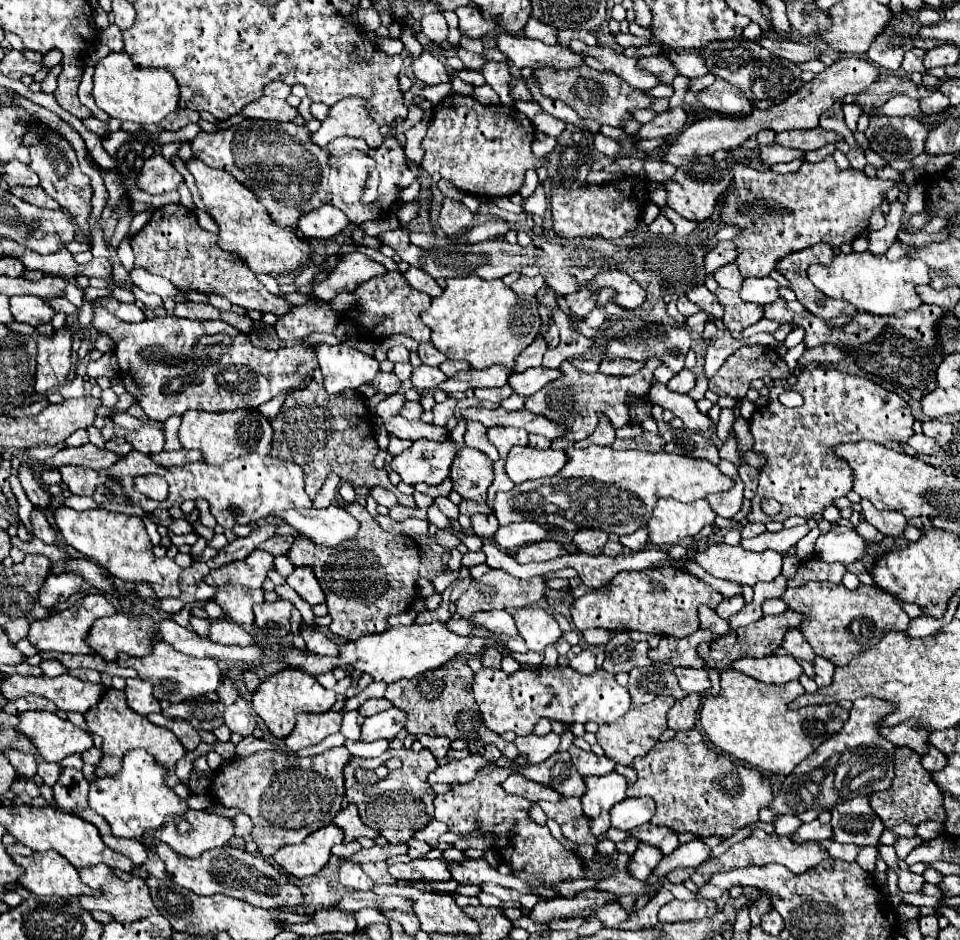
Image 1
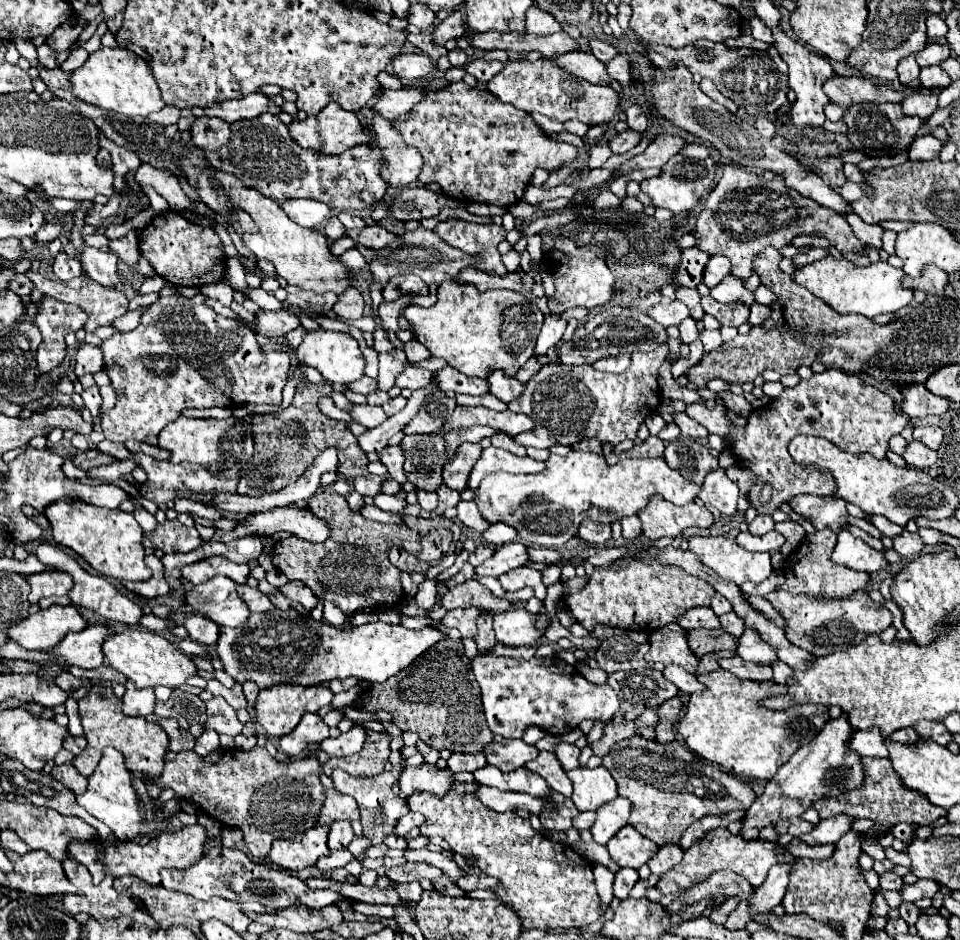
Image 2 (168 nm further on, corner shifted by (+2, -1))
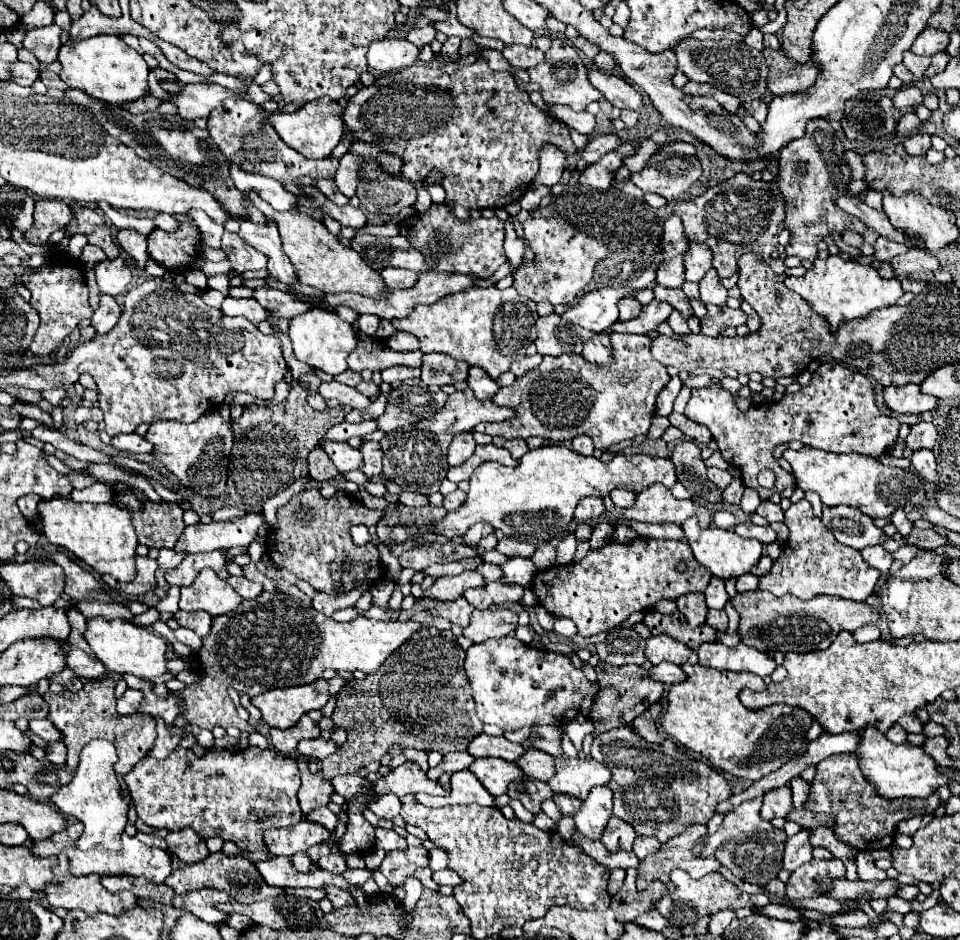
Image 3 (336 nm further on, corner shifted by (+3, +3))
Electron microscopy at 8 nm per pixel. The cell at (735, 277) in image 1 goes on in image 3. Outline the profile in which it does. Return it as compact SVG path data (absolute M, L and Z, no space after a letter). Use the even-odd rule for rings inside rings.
M689 242L689 248L683 254L685 280L687 282L699 282L705 276L705 272L711 268L709 258L711 258L711 254L709 254L709 248L705 244Z

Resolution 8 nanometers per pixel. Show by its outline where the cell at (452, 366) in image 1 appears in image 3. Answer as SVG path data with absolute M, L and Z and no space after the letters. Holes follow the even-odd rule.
M359 340L355 350L349 354L349 370L361 372L365 368L369 370L385 370L389 366L421 366L423 352L393 352L389 348L383 348L383 342L371 342L371 340Z

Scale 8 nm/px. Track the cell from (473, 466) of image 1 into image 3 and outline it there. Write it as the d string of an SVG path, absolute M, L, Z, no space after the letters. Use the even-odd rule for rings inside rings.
M459 432L459 434L455 434L451 444L449 444L449 450L447 450L447 462L449 462L449 466L459 466L461 462L465 462L473 454L475 446L477 444L475 444L471 432Z

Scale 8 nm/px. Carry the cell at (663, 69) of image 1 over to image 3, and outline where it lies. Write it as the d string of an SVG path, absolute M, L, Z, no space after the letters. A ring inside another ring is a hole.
M599 52L599 54L593 58L593 64L595 64L601 72L613 72L613 58L611 58L611 54Z

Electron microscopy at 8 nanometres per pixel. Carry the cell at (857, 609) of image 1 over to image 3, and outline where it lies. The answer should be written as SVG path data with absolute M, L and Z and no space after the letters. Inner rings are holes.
M753 590L741 592L731 598L733 608L739 612L739 628L743 644L749 644L761 652L811 652L825 650L841 630L855 630L865 624L877 624L879 612L865 602L849 602L833 596L815 596L811 600L801 600L797 596L785 594L781 598Z

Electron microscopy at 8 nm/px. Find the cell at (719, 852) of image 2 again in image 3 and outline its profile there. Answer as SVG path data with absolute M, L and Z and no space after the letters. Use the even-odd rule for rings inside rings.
M693 824L673 840L667 840L655 854L652 854L640 861L637 868L637 874L641 873L642 877L646 876L646 888L651 885L653 879L658 878L658 874L669 874L675 868L685 870L691 878L701 878L707 872L717 870L721 864L713 858L701 858L691 852L695 842L701 838L701 834L707 832L707 826Z

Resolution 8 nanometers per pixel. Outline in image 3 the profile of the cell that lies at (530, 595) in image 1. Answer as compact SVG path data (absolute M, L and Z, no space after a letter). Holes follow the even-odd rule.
M475 570L457 574L457 576L441 576L441 578L435 578L435 582L431 584L431 596L441 602L447 602L463 596L465 590L479 588L483 584L485 584L483 576Z

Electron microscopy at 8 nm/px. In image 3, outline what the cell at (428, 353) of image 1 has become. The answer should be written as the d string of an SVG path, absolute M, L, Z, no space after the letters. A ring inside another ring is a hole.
M395 332L393 336L389 336L385 340L385 344L391 350L397 350L397 352L411 352L411 350L417 350L419 348L417 338L413 334L409 334L409 332Z

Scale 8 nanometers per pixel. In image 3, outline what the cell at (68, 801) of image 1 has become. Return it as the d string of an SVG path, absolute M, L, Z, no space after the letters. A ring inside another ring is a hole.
M61 740L57 742L49 742L45 748L45 758L57 766L65 764L65 744Z

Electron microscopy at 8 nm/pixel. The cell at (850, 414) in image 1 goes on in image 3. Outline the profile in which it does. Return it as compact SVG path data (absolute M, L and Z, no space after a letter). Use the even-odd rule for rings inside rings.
M821 362L819 368L813 372L813 378L811 378L811 384L809 386L803 386L799 392L795 394L785 394L783 400L779 402L773 402L773 400L767 400L767 402L761 402L761 404L751 404L747 414L743 414L737 406L735 406L735 398L733 394L729 394L727 390L723 390L721 386L707 386L707 388L693 388L691 392L691 398L687 402L687 412L683 412L689 420L709 428L713 440L717 442L717 448L719 452L723 454L723 460L727 464L733 464L739 472L741 472L741 478L743 478L743 484L749 486L749 488L755 488L761 496L761 500L767 500L769 494L773 492L783 492L787 486L795 484L795 478L793 474L785 472L777 460L773 458L773 448L779 446L779 444L785 444L785 442L791 442L791 440L801 440L805 446L811 446L811 448L821 448L821 450L831 450L831 452L857 452L857 454L865 454L865 456L881 456L881 454L887 454L897 438L897 432L899 432L899 420L897 418L891 418L887 414L883 414L877 406L875 406L875 394L873 394L873 386L871 386L871 380L863 374L859 374L857 370L849 370L837 362ZM761 470L773 470L775 472L775 486L771 490L759 486L757 482L757 474Z

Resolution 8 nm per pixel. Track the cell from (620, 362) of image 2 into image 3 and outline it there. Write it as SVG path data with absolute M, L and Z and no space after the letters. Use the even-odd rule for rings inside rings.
M595 334L583 344L583 358L587 362L609 364L611 362L611 342L609 334Z

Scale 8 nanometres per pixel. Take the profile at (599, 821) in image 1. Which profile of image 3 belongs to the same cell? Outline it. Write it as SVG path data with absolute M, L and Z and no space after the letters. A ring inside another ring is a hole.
M553 794L553 802L557 804L557 808L563 814L569 814L569 816L573 816L573 810L577 810L577 806L581 806L581 800L573 798L569 794Z

